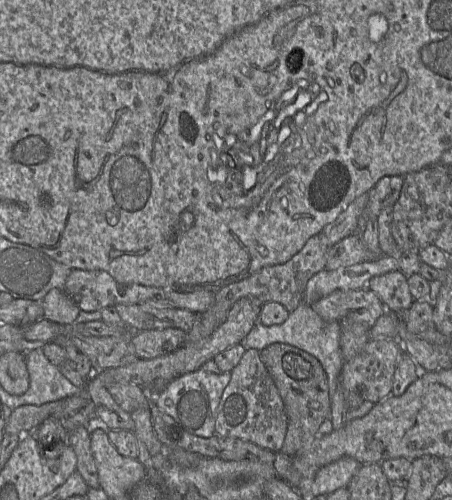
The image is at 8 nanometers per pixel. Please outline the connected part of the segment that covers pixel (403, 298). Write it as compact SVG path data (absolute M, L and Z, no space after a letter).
M390 271L373 277L367 285L374 292L386 308L396 314L404 314L414 303L407 276L401 271Z

